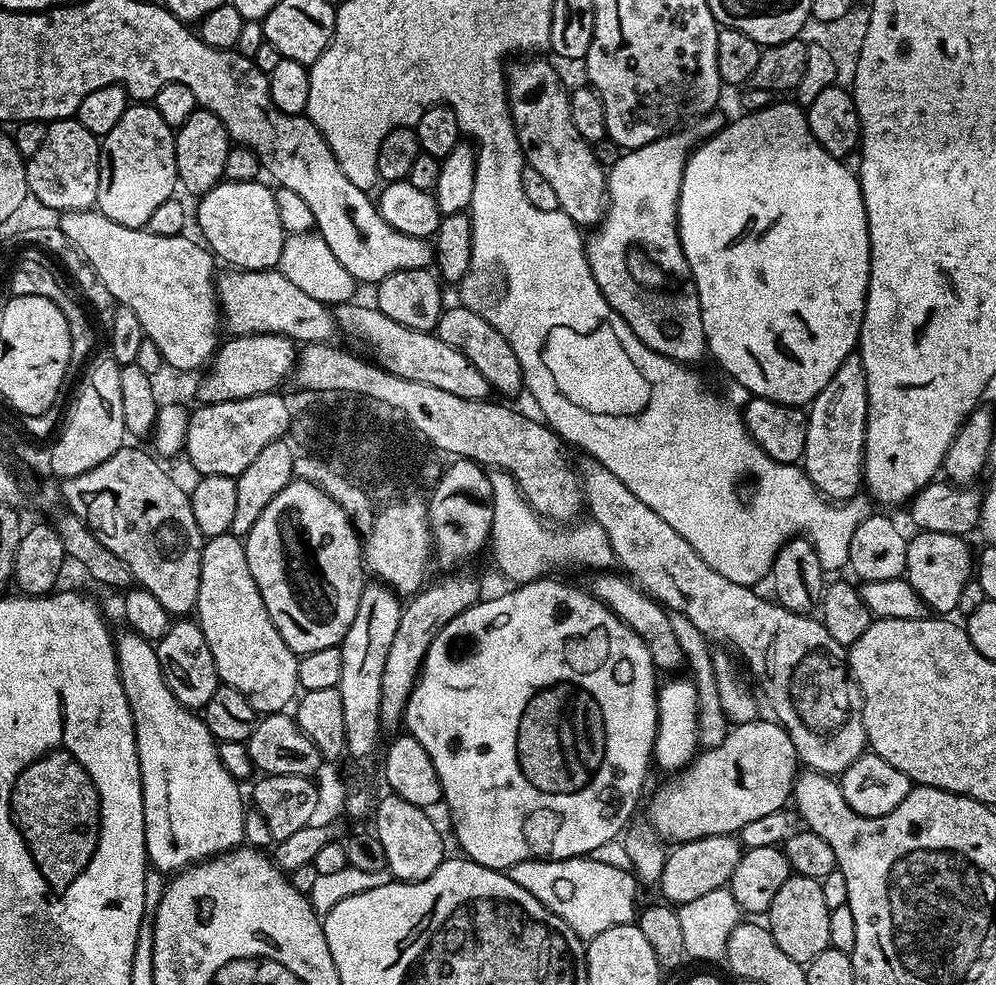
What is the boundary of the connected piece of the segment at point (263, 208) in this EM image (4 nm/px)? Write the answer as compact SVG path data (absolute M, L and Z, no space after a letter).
M223 179L199 197L197 204L200 205L194 208L194 224L200 227L203 243L213 257L246 272L266 272L279 265L286 234L278 219L278 202L271 187L268 189L260 180L230 182Z

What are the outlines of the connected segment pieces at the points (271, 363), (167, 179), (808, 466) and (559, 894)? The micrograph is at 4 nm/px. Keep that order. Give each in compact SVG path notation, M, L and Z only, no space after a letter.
M278 334L232 336L225 339L216 349L216 354L210 361L210 367L203 373L205 376L199 377L195 399L200 404L217 404L276 392L279 384L287 376L289 379L293 375L297 355L297 345L288 337Z
M148 102L129 103L126 114L118 118L114 130L102 137L102 151L100 154L100 181L98 182L98 198L96 204L106 218L118 222L127 228L144 228L150 222L150 214L162 206L162 202L173 199L177 191L176 155L174 146L176 137L174 129L166 122L162 122L162 114Z
M853 354L838 366L838 370L834 370L834 378L822 386L806 412L802 467L825 500L845 502L861 491L867 429L866 370L862 366L862 358Z
M590 858L527 860L510 869L512 880L518 882L522 890L530 890L542 906L558 914L558 918L585 942L602 934L602 930L610 930L610 926L631 924L637 919L636 880L632 874L627 868L618 870Z

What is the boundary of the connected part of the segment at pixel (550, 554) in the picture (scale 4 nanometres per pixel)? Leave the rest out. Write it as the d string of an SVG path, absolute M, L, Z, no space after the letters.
M493 471L490 476L492 482L492 509L494 510L494 518L492 519L492 535L490 537L490 549L492 548L492 556L496 559L496 568L508 580L513 580L513 585L528 584L531 580L539 580L547 577L551 568L592 568L591 570L608 570L616 564L616 555L612 552L610 546L610 538L606 538L606 530L602 530L602 526L598 526L591 518L585 519L585 524L581 522L573 523L571 526L546 526L545 521L536 515L536 511L524 500L519 486L516 485L509 472Z

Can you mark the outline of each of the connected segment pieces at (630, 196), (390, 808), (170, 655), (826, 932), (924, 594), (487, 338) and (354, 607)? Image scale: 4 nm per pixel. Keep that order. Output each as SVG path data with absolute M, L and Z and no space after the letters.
M713 110L707 116L699 117L691 126L681 127L646 146L633 148L620 155L616 165L606 172L608 198L604 219L595 225L593 232L596 233L592 237L589 235L586 240L590 270L606 302L624 319L626 326L634 330L636 337L646 347L685 366L692 366L695 360L706 356L706 345L696 283L692 281L692 271L688 268L680 245L676 211L680 201L682 174L693 148L698 142L720 131L726 123L725 117L720 117L718 113Z
M395 794L387 795L375 801L374 831L386 853L389 873L397 881L430 878L430 874L434 874L434 870L438 870L440 863L446 859L444 840L435 822L428 817L425 809L414 806L414 802L406 802L406 798Z
M192 618L173 619L166 634L155 641L154 647L158 654L158 666L162 666L162 678L166 678L166 686L170 686L179 704L189 710L205 708L222 681L214 666L214 654L210 654L206 634L202 634L199 623Z
M795 874L789 876L788 880L782 882L778 892L774 894L774 902L770 902L766 913L766 927L768 933L774 938L774 942L778 942L778 947L788 957L794 958L794 962L805 965L812 961L814 954L822 954L822 950L830 947L828 943L830 938L830 909L826 906L826 898L822 898L820 881Z
M917 531L916 537L908 540L906 554L906 578L910 586L922 598L922 602L936 614L956 612L958 598L962 598L962 586L973 579L974 552L968 549L968 540L954 534Z
M463 306L455 307L445 307L441 312L434 329L436 336L449 346L454 346L458 354L466 354L466 358L470 358L470 362L474 362L475 368L482 373L482 378L486 378L489 389L496 391L497 388L504 395L501 397L512 398L508 396L523 393L525 386L522 366L510 342L506 342L506 338L502 338L502 334L498 334L498 330L494 330L494 326L490 326L490 322L486 322L486 318L482 318L474 310Z
M294 478L278 494L274 494L274 502L262 510L258 522L254 522L243 541L246 562L250 562L250 574L254 574L254 582L258 582L262 602L266 602L270 618L278 634L282 634L282 642L286 642L286 646L297 654L337 647L354 622L366 583L362 540L353 517L317 484Z

